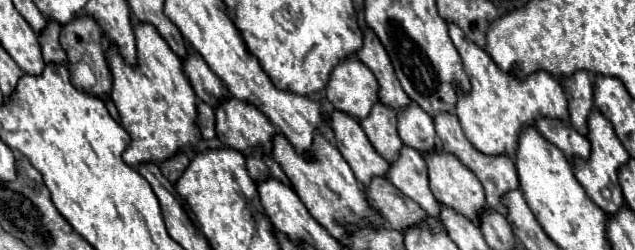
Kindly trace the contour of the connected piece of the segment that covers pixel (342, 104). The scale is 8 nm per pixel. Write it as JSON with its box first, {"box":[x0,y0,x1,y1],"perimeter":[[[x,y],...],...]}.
{"box":[326,57,378,119],"perimeter":[[[346,57],[330,73],[326,97],[334,109],[362,119],[378,101],[378,83],[366,65],[356,57]]]}

